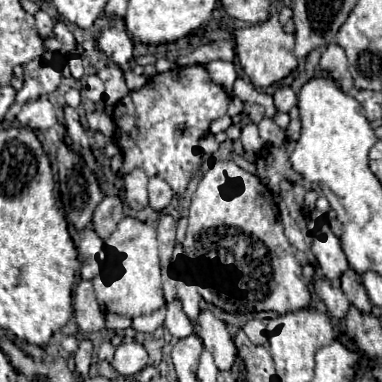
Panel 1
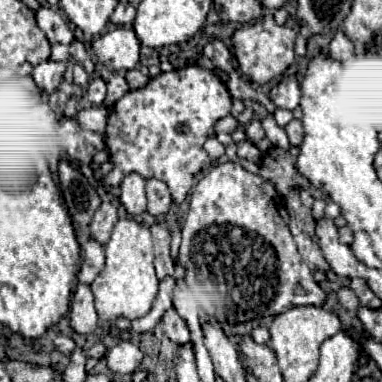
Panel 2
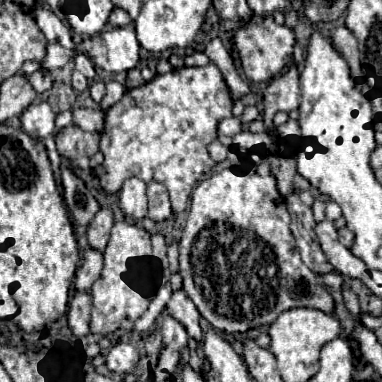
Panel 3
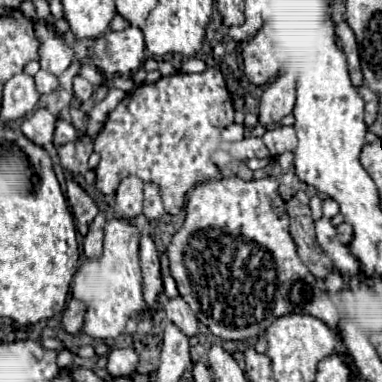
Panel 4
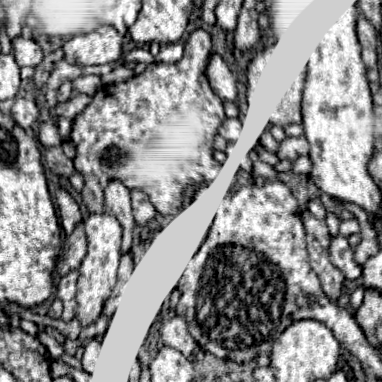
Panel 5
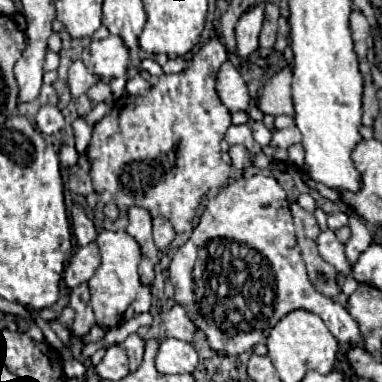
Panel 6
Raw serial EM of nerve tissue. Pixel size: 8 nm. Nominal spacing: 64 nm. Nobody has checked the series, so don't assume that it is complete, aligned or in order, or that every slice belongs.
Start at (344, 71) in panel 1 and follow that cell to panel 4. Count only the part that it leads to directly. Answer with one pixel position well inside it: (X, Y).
(347, 38)

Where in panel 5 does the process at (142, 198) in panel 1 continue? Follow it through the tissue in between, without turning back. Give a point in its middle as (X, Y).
(117, 197)

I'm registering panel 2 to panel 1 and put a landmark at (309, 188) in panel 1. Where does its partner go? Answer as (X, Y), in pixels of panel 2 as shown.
(317, 193)

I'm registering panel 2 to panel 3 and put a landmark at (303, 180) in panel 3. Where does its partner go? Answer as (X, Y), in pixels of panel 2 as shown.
(303, 180)

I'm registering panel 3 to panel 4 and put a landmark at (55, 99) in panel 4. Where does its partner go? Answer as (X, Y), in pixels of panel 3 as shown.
(56, 95)

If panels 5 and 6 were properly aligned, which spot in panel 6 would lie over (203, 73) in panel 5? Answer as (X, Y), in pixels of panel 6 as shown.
(216, 85)

